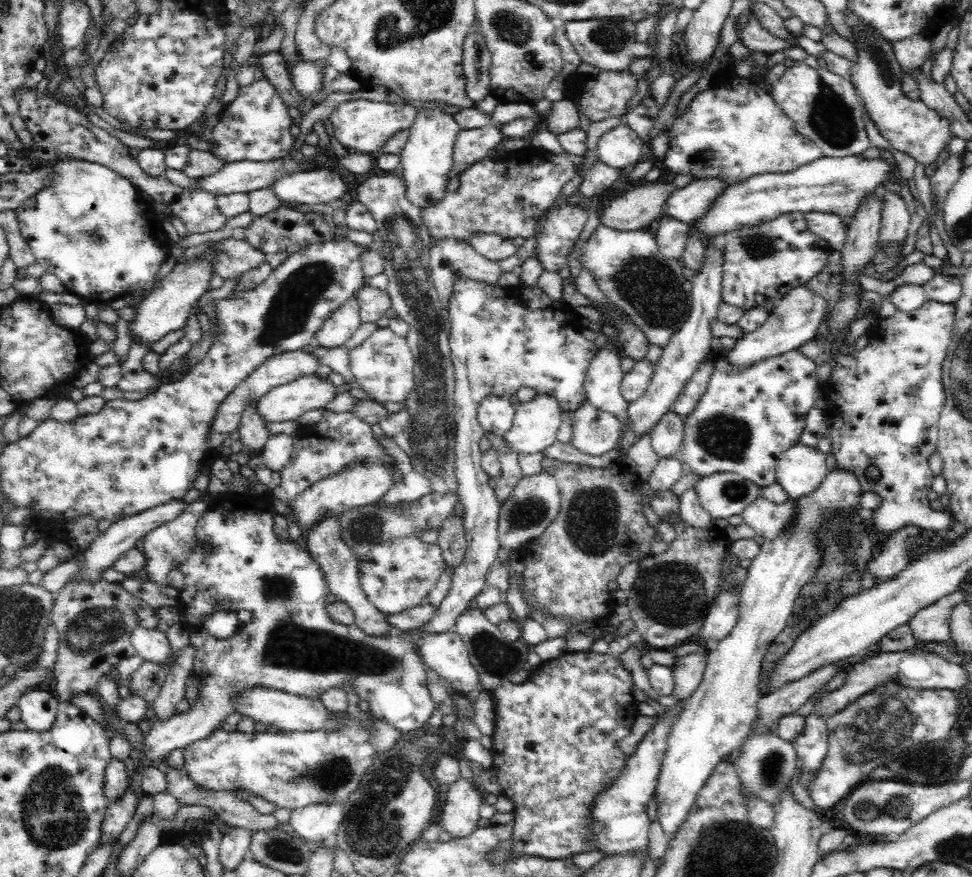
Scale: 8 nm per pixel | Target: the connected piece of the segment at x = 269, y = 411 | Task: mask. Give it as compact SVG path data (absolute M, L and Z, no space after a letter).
M316 374L302 376L302 378L288 382L288 384L276 386L267 394L264 394L256 404L258 417L264 419L266 428L272 423L297 420L304 413L310 410L322 409L327 403L330 403L335 398L334 391L334 386L331 386L328 382L323 382Z

